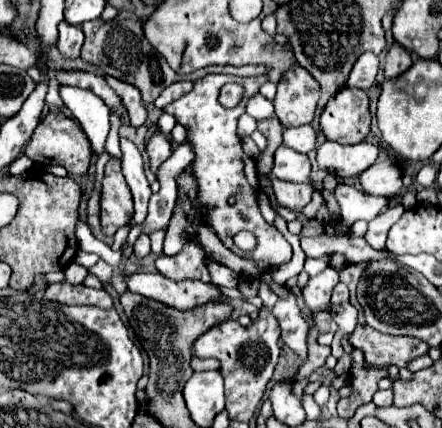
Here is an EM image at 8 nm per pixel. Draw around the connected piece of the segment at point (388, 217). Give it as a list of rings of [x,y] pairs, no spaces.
[[[394,204],[394,206],[388,206],[384,212],[380,212],[374,220],[368,222],[368,244],[374,250],[384,250],[388,230],[402,214],[404,214],[404,206]]]

